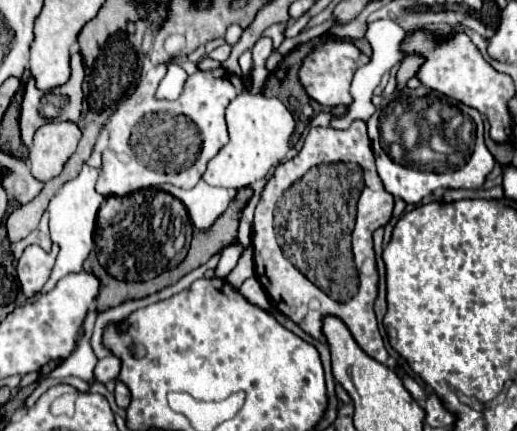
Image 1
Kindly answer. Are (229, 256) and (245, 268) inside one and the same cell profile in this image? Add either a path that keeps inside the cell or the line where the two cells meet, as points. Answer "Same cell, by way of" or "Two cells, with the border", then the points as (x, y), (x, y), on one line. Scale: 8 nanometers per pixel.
Two cells, with the border (226, 280), (227, 276), (233, 271), (233, 268), (235, 268), (235, 266), (237, 265), (237, 262), (239, 261), (241, 254), (244, 252), (244, 249)

